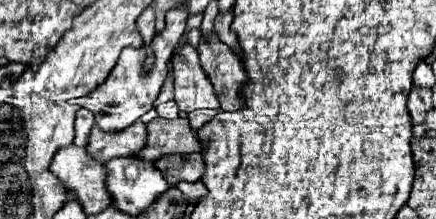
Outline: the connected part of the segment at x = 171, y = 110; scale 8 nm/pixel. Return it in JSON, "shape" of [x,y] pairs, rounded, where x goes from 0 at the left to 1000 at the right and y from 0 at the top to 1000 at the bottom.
{"shape":[[[399,457],[367,475],[367,484],[358,493],[358,511],[362,511],[372,539],[381,539],[381,548],[399,548],[399,539],[413,530],[413,502],[408,502],[408,484],[404,484]]]}

